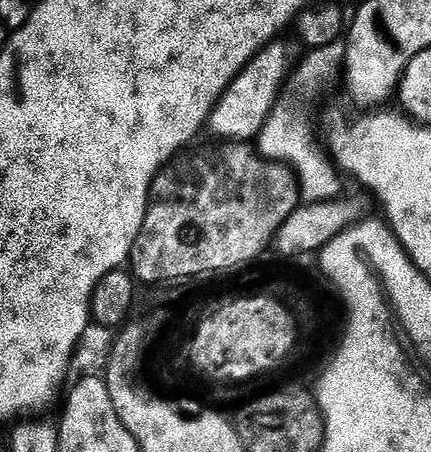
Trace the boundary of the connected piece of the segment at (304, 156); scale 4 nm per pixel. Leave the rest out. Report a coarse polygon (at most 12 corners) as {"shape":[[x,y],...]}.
{"shape":[[276,106],[255,141],[289,164],[304,204],[342,194],[336,164],[313,123]]}

